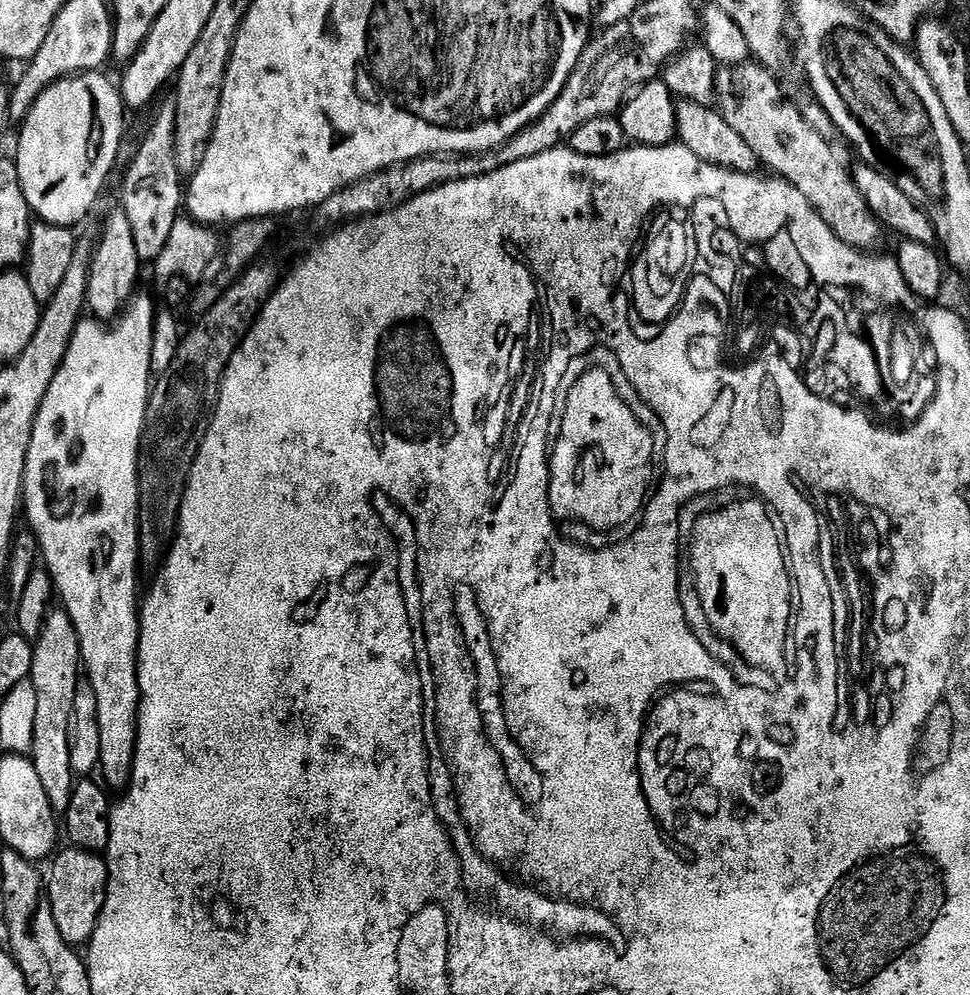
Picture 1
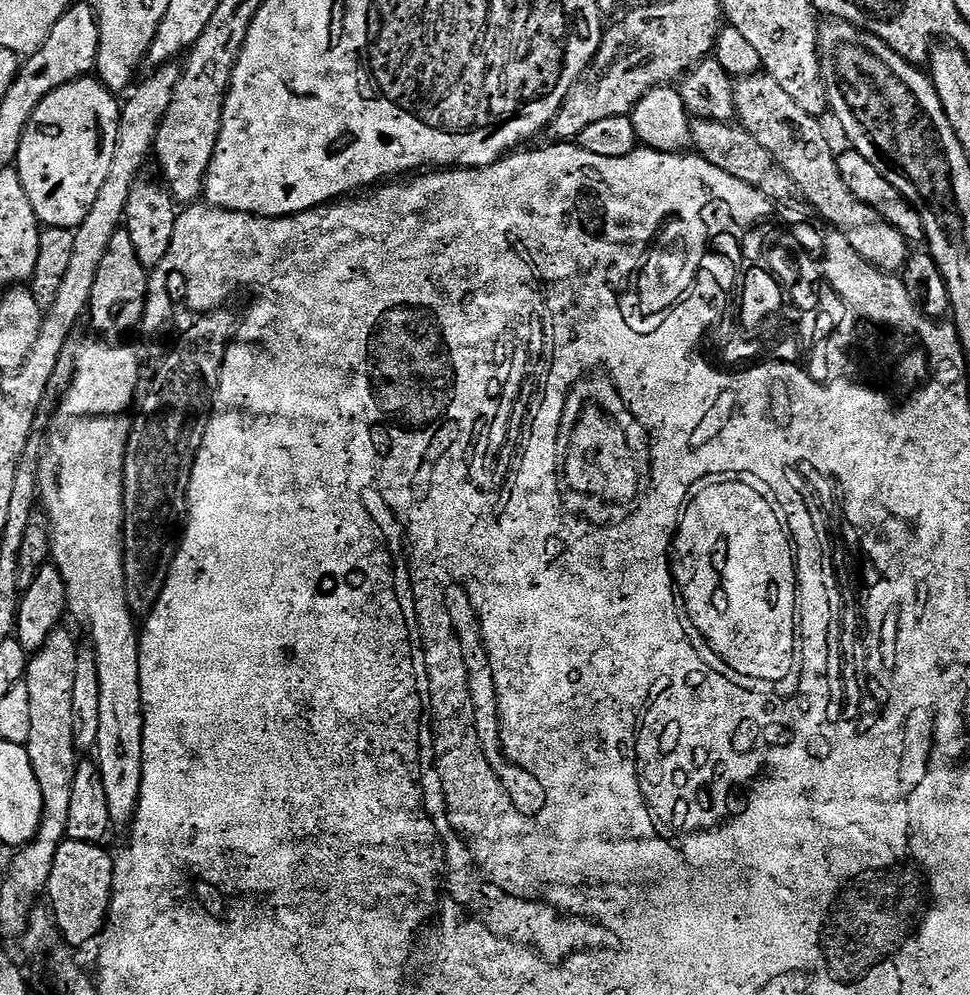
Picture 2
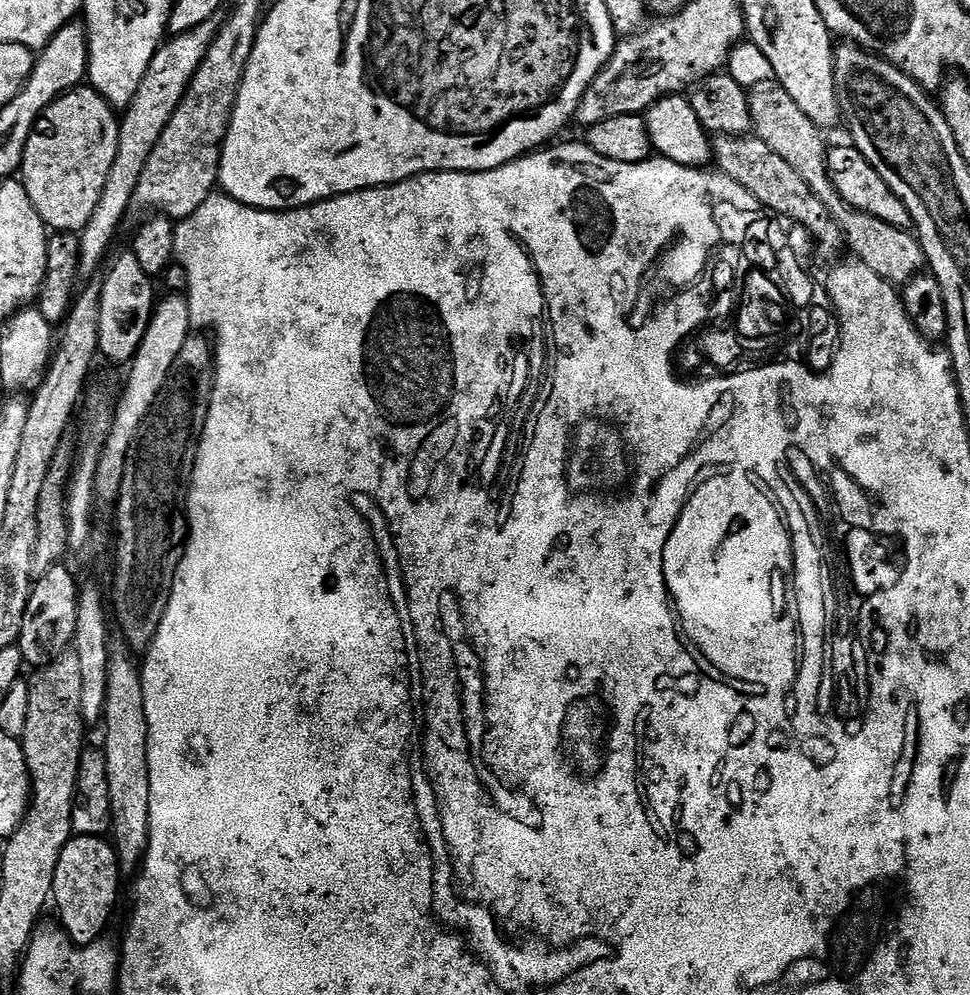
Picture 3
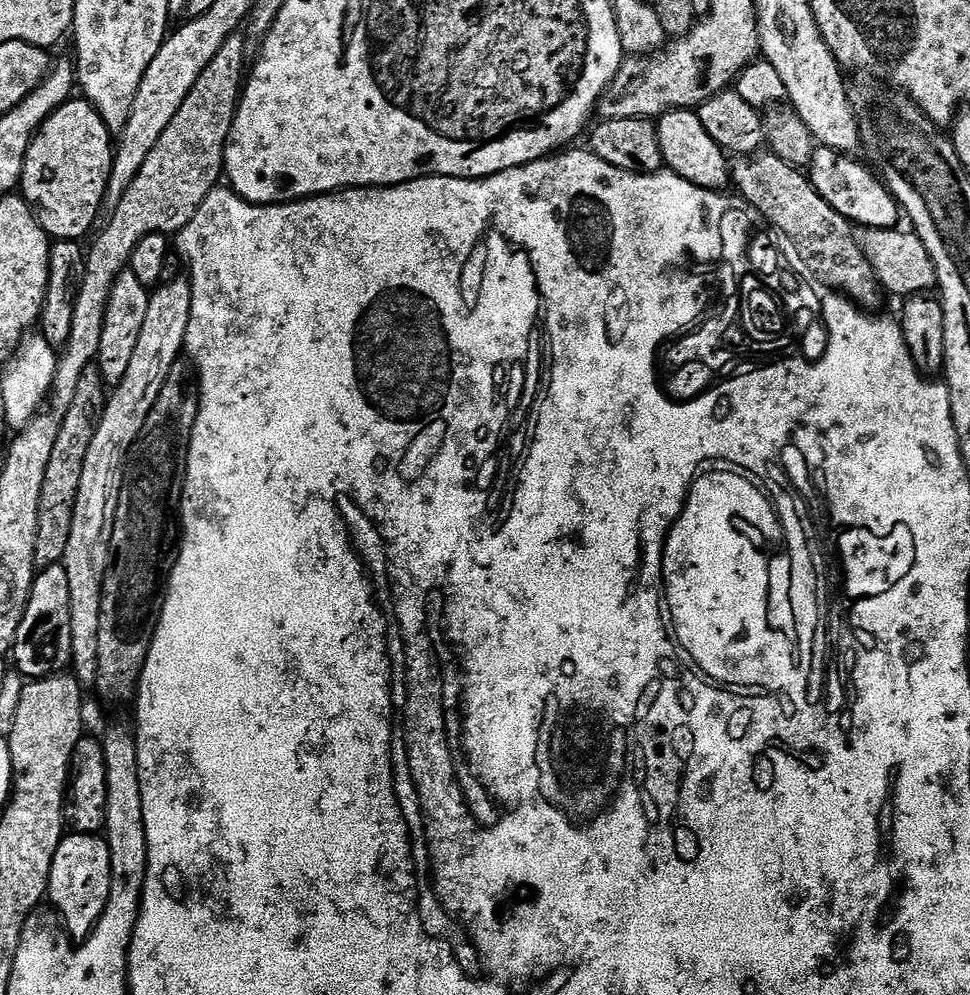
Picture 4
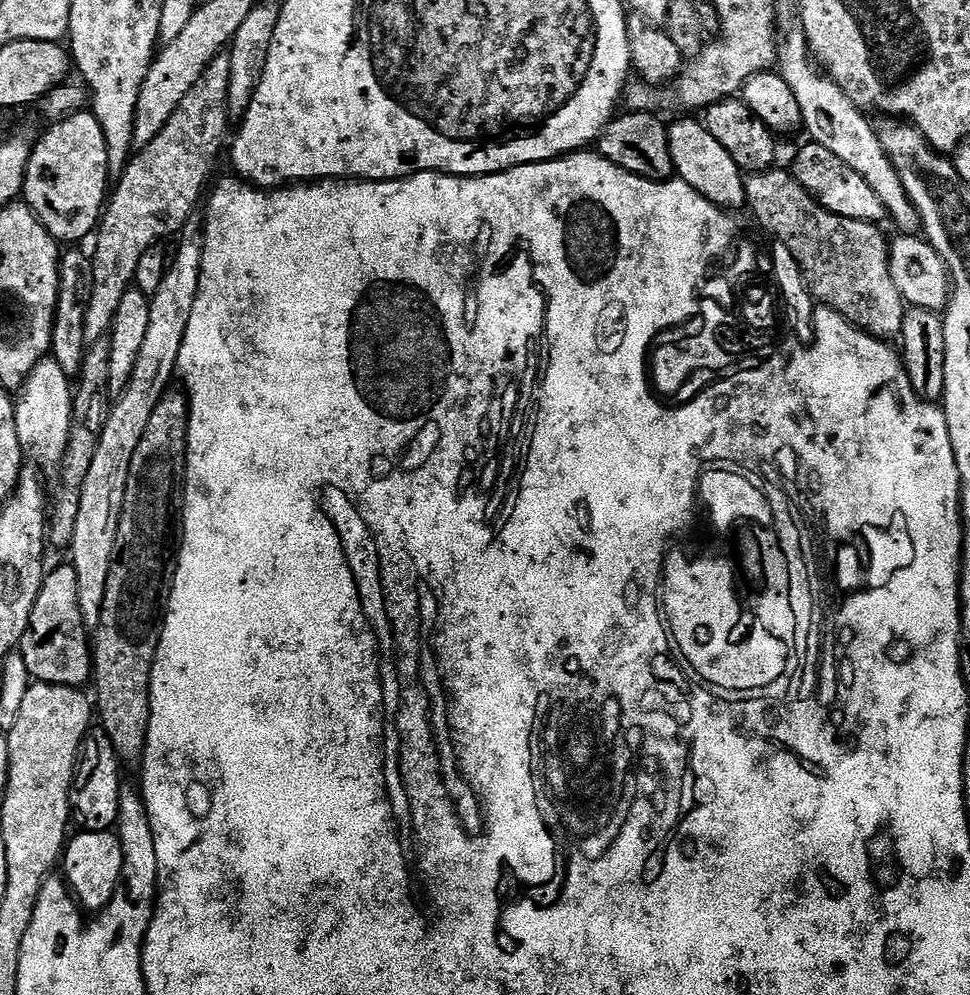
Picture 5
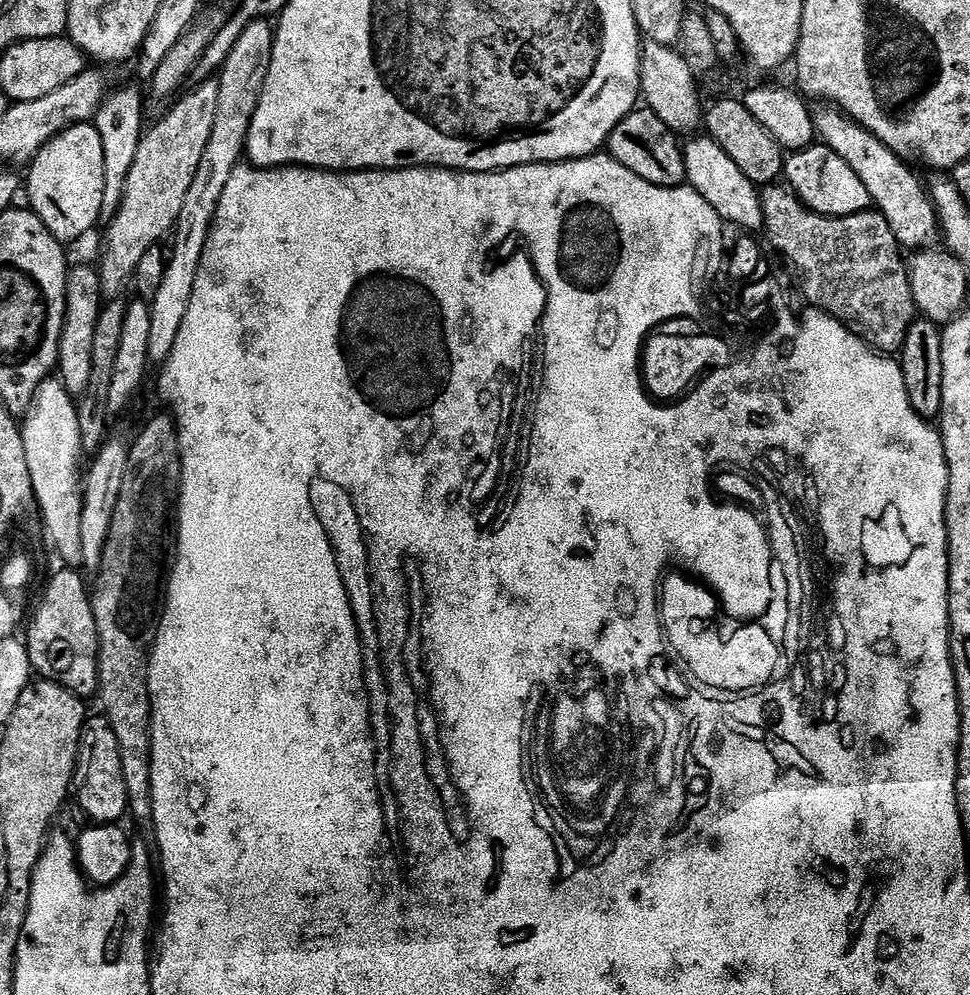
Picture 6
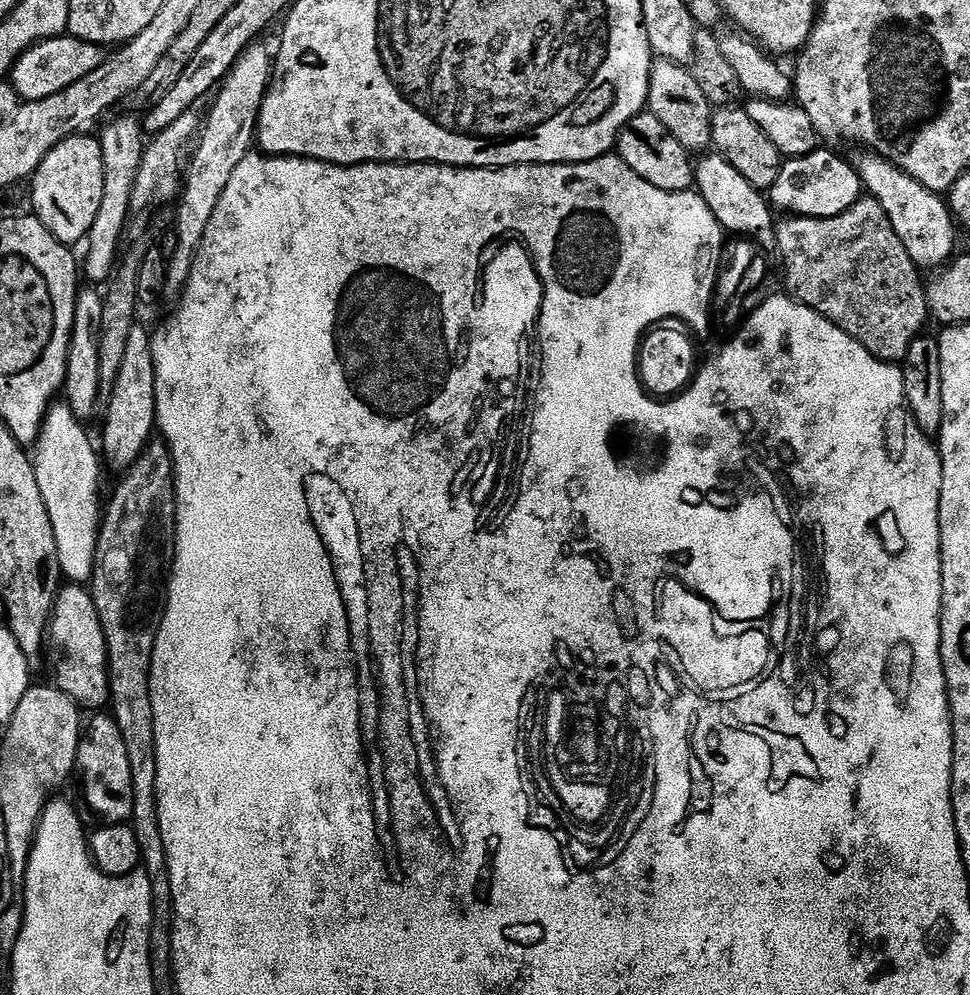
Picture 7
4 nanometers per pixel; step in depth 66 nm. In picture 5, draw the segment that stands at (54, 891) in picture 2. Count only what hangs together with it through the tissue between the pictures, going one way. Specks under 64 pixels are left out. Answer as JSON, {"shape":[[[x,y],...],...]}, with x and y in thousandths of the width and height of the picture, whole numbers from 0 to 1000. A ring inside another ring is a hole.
{"shape":[[[79,835],[79,840],[75,839],[69,845],[68,851],[64,857],[64,877],[65,883],[70,889],[70,895],[76,902],[79,910],[84,914],[87,913],[94,919],[102,919],[107,916],[110,909],[115,908],[115,899],[120,897],[120,892],[125,889],[124,879],[128,873],[128,859],[126,858],[126,850],[124,849],[123,839],[119,835],[109,836],[89,836]]]}

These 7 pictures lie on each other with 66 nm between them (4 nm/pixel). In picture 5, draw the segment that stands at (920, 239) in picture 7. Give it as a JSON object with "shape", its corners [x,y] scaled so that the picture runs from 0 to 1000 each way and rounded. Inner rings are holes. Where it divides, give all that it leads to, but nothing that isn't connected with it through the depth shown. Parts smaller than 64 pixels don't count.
{"shape":[[[818,26],[812,33],[807,33],[802,44],[802,71],[807,76],[810,86],[819,90],[819,98],[823,98],[823,107],[829,120],[828,132],[833,132],[836,144],[852,147],[856,155],[864,155],[868,163],[876,167],[876,171],[885,171],[889,179],[893,179],[897,191],[905,195],[914,220],[924,224],[924,233],[928,235],[944,235],[949,232],[948,216],[934,195],[934,187],[930,187],[930,179],[920,166],[920,161],[909,143],[907,134],[890,117],[888,106],[878,102],[857,76],[851,74],[839,63],[839,57],[833,49],[833,39],[829,37],[829,29]]]}

